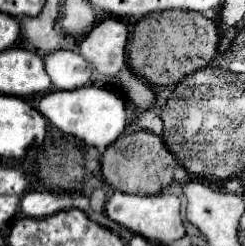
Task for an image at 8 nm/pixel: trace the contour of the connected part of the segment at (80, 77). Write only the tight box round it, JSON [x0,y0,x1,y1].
[43,51,91,89]

